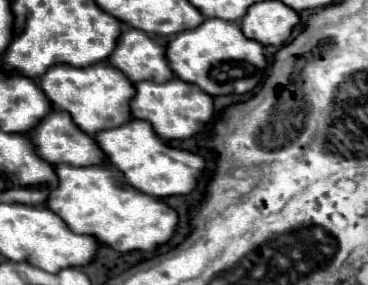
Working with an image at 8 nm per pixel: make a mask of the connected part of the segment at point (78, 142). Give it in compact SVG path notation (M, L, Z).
M53 110L47 114L41 124L31 132L31 142L37 148L37 154L47 160L49 164L71 164L71 166L95 166L103 164L103 154L99 154L99 146L95 146L95 138L89 134L83 134L71 122L71 114L65 110Z

